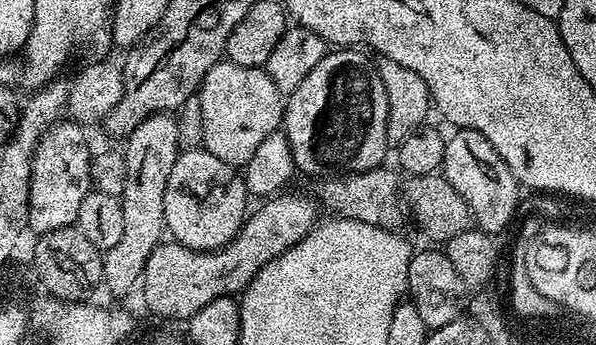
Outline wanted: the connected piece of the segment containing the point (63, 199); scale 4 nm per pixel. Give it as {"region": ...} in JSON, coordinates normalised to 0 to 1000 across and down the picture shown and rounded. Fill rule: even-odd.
{"region":[[[102,345],[67,394],[54,464],[47,664],[55,678],[89,675],[104,658],[122,658],[138,603],[138,577],[154,548],[156,435],[148,435],[143,365],[119,345]]]}

